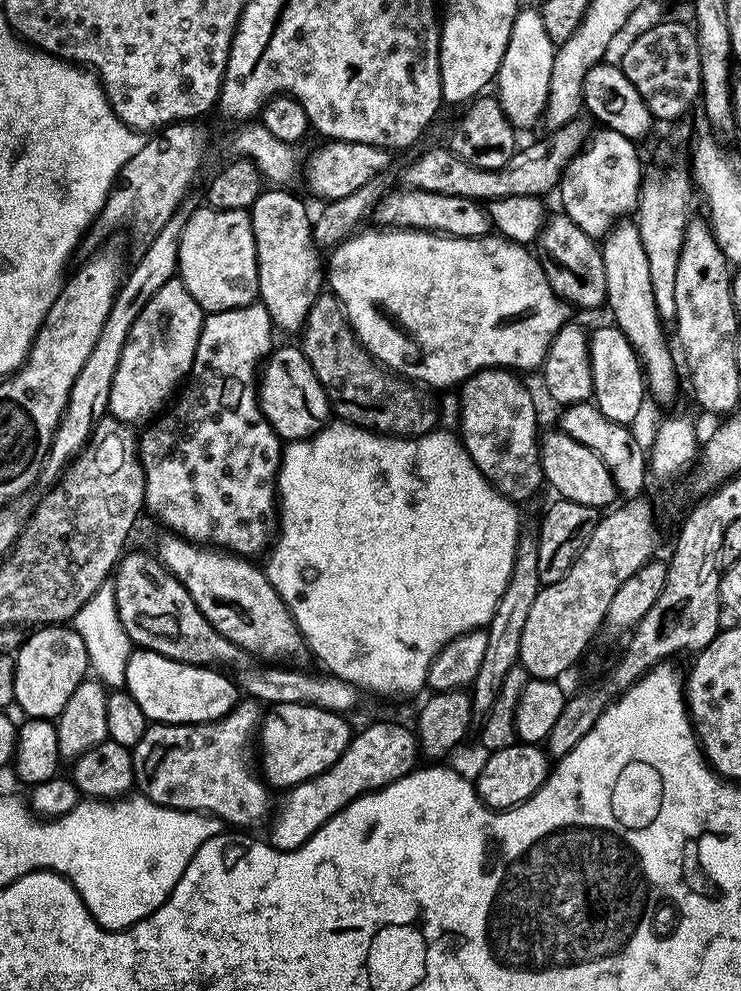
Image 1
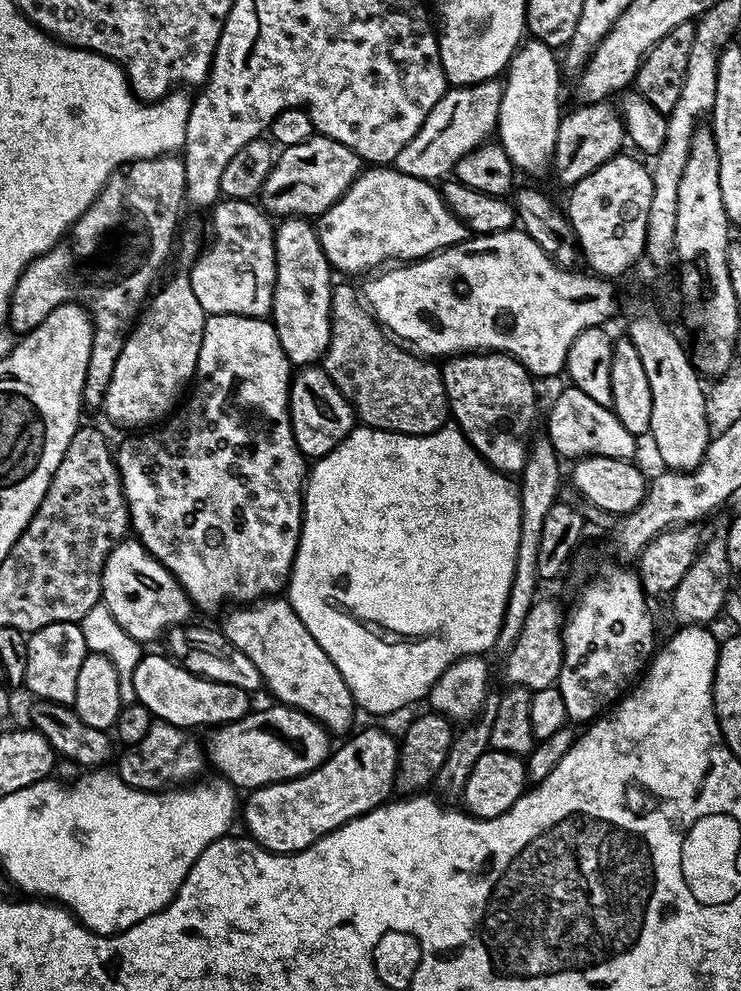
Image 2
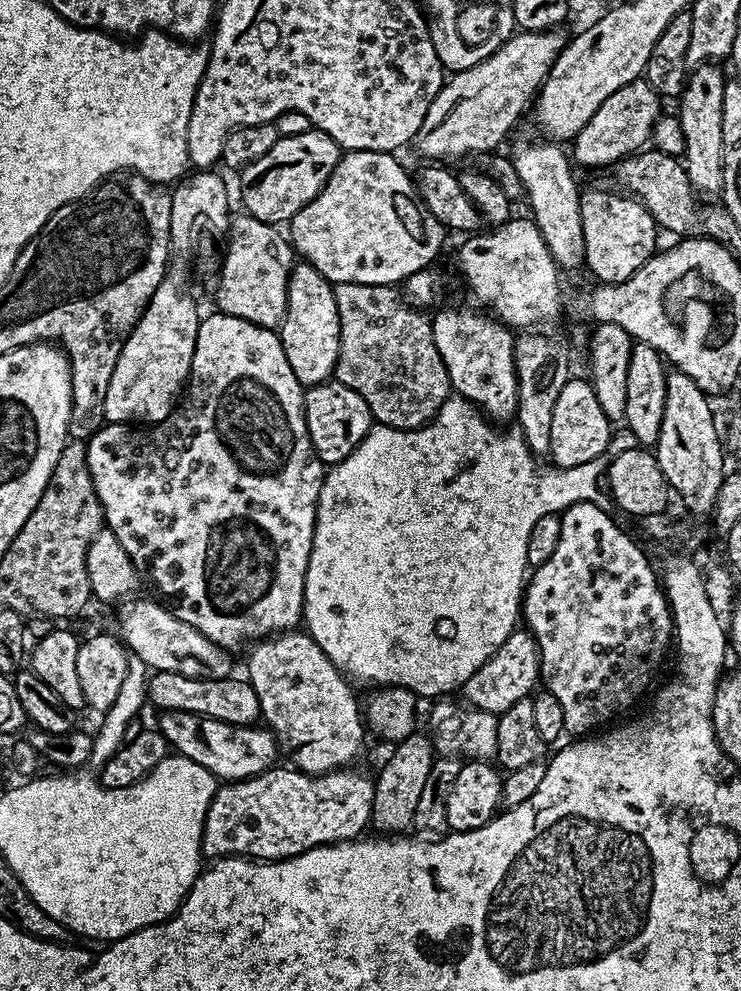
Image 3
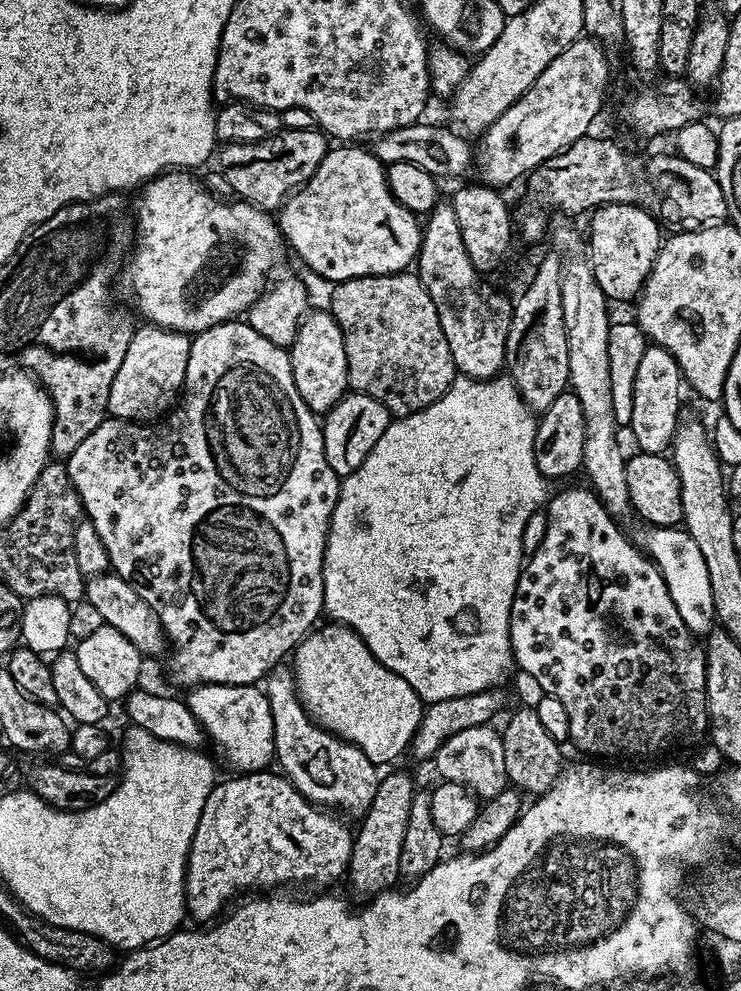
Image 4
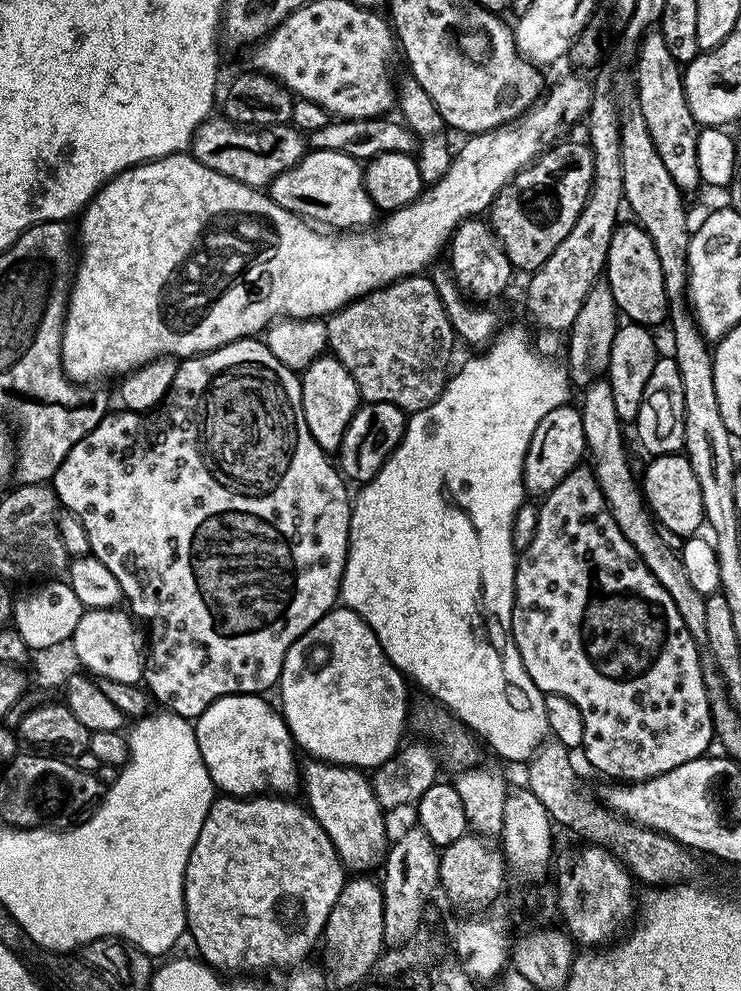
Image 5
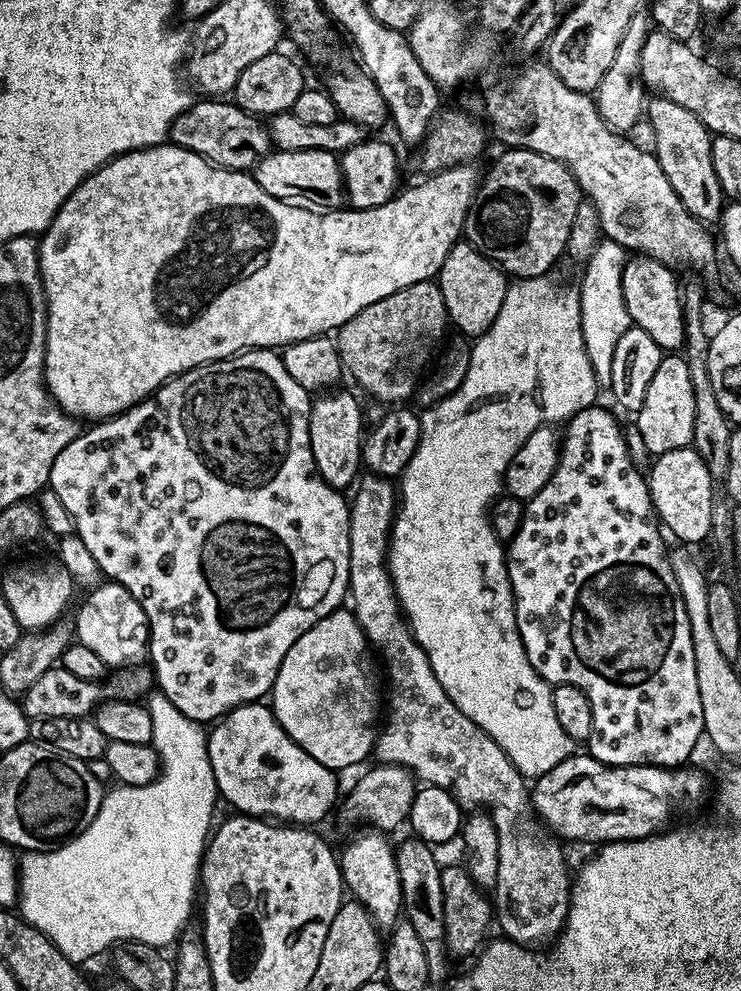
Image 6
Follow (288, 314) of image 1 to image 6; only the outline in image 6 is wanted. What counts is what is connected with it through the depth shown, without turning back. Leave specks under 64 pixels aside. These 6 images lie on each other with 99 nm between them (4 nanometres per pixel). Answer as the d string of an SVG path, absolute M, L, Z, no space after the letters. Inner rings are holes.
M329 391L313 403L308 429L310 450L314 454L317 474L331 488L345 490L344 488L351 489L357 483L362 472L361 449L366 437L366 424L364 426L364 416L360 413L359 402L350 393L340 391Z

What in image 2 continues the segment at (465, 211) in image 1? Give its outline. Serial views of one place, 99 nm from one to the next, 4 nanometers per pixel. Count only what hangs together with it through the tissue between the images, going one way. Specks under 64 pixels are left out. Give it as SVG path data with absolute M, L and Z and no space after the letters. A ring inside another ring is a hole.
M393 166L365 167L314 227L328 263L337 273L371 273L389 262L419 260L442 248L453 248L470 236L435 183L400 173Z

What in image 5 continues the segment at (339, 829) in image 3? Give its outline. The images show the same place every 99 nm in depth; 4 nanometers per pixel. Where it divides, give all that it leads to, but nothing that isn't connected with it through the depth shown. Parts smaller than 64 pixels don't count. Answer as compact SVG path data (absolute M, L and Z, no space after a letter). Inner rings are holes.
M261 794L241 798L221 795L213 799L212 808L206 814L206 822L202 822L202 830L190 850L190 858L186 862L184 875L184 914L186 928L196 939L196 948L201 952L203 963L209 966L225 964L228 968L260 968L263 964L292 964L300 960L324 935L327 918L331 908L338 900L346 881L346 869L340 862L340 855L334 850L330 838L322 830L322 826L312 817L307 807L291 804L291 799L281 798L276 794Z

